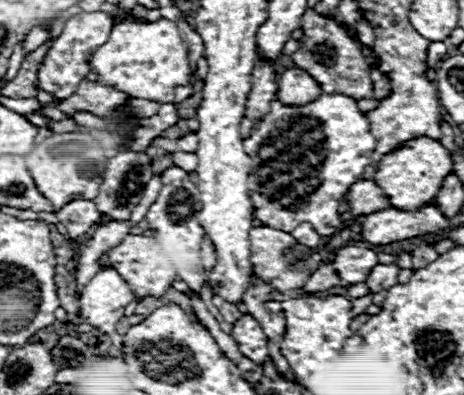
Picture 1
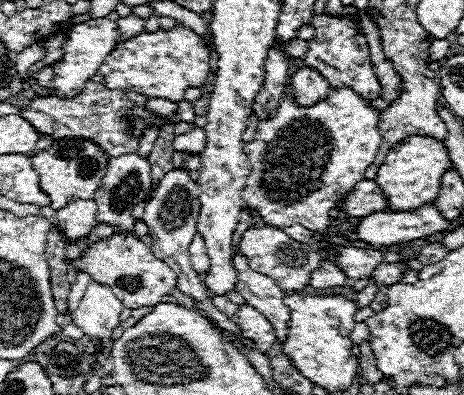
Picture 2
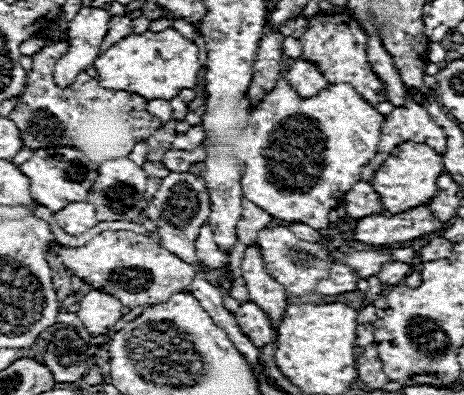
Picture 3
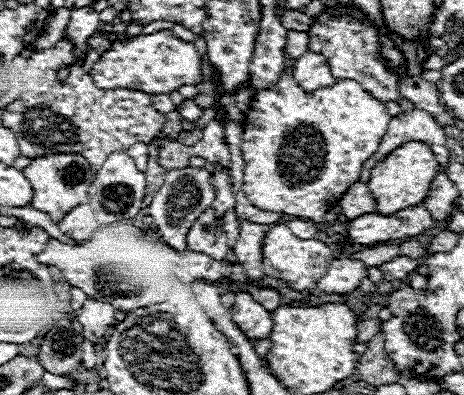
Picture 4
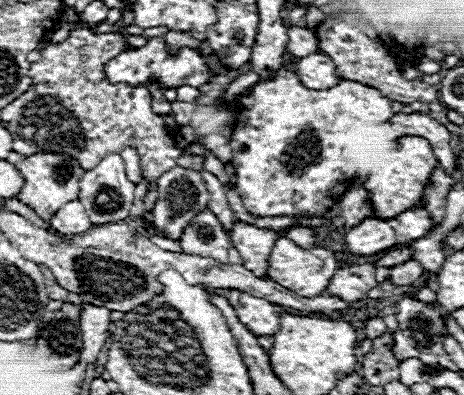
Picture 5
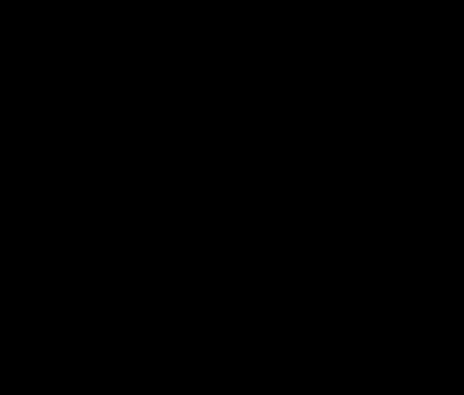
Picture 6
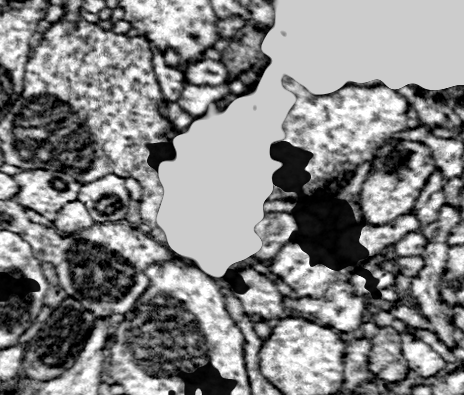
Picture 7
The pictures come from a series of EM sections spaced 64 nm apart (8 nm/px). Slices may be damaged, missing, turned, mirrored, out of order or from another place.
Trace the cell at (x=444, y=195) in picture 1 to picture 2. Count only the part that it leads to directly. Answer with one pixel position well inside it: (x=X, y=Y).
(x=453, y=194)

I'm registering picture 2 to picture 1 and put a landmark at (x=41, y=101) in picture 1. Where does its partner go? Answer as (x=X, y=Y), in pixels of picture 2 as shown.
(x=48, y=104)

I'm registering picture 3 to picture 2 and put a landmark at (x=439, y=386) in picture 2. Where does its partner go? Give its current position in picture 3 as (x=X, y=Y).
(x=442, y=394)

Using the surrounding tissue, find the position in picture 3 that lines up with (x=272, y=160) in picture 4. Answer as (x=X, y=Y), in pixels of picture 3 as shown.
(x=268, y=157)

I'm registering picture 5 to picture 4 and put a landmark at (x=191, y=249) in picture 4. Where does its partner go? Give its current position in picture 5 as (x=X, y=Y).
(x=191, y=255)

